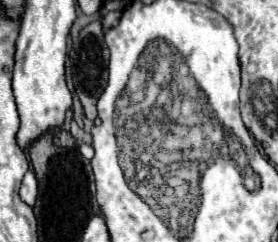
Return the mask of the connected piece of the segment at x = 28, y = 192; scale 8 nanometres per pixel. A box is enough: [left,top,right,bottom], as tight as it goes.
[20,169,38,205]

